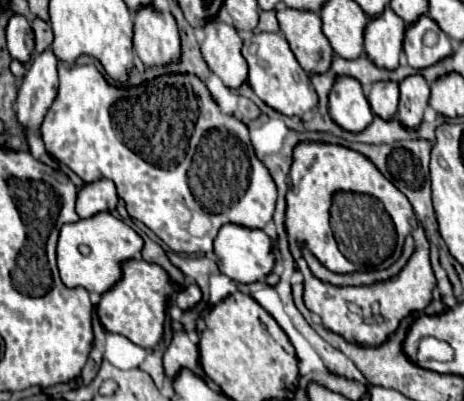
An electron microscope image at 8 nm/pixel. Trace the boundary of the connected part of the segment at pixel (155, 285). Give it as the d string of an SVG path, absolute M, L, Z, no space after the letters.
M143 259L125 261L121 281L103 293L103 299L97 307L99 321L107 331L121 333L143 349L153 349L163 337L167 301L175 291L179 291L179 285L169 279L167 271L161 265L147 263Z

